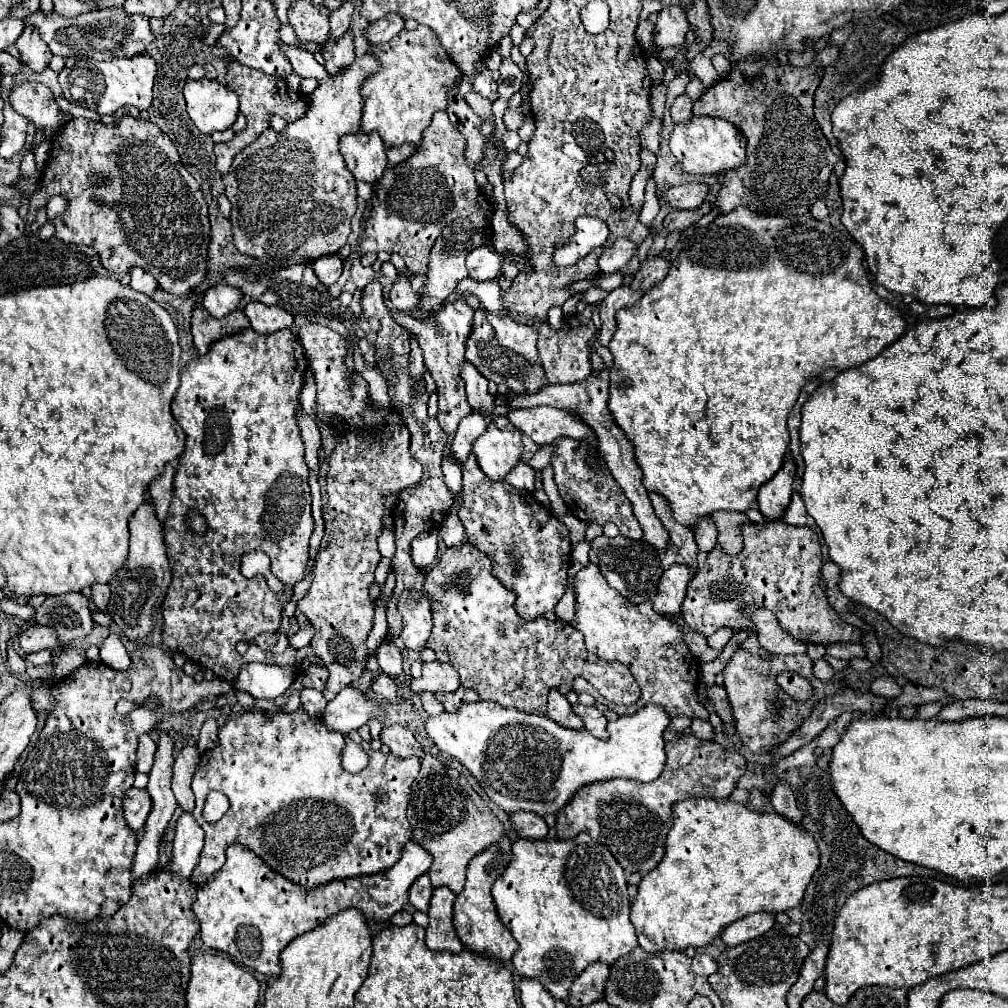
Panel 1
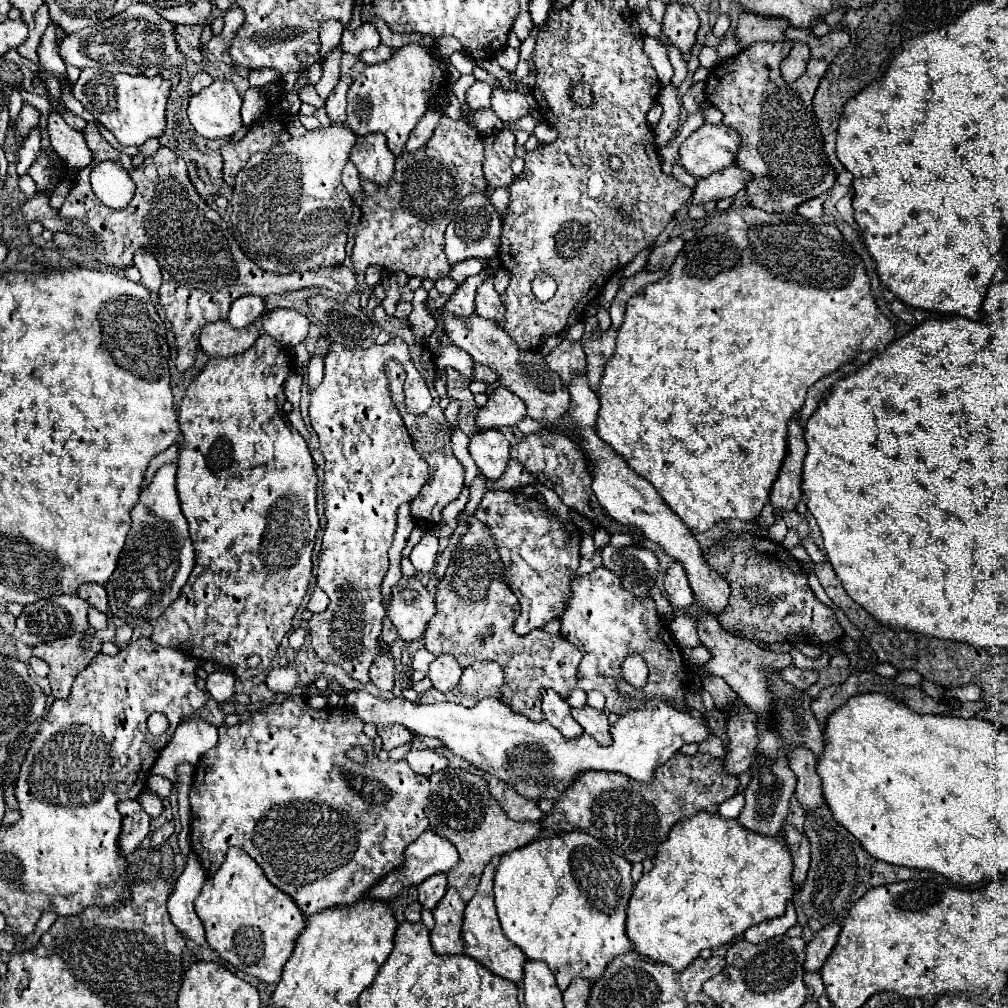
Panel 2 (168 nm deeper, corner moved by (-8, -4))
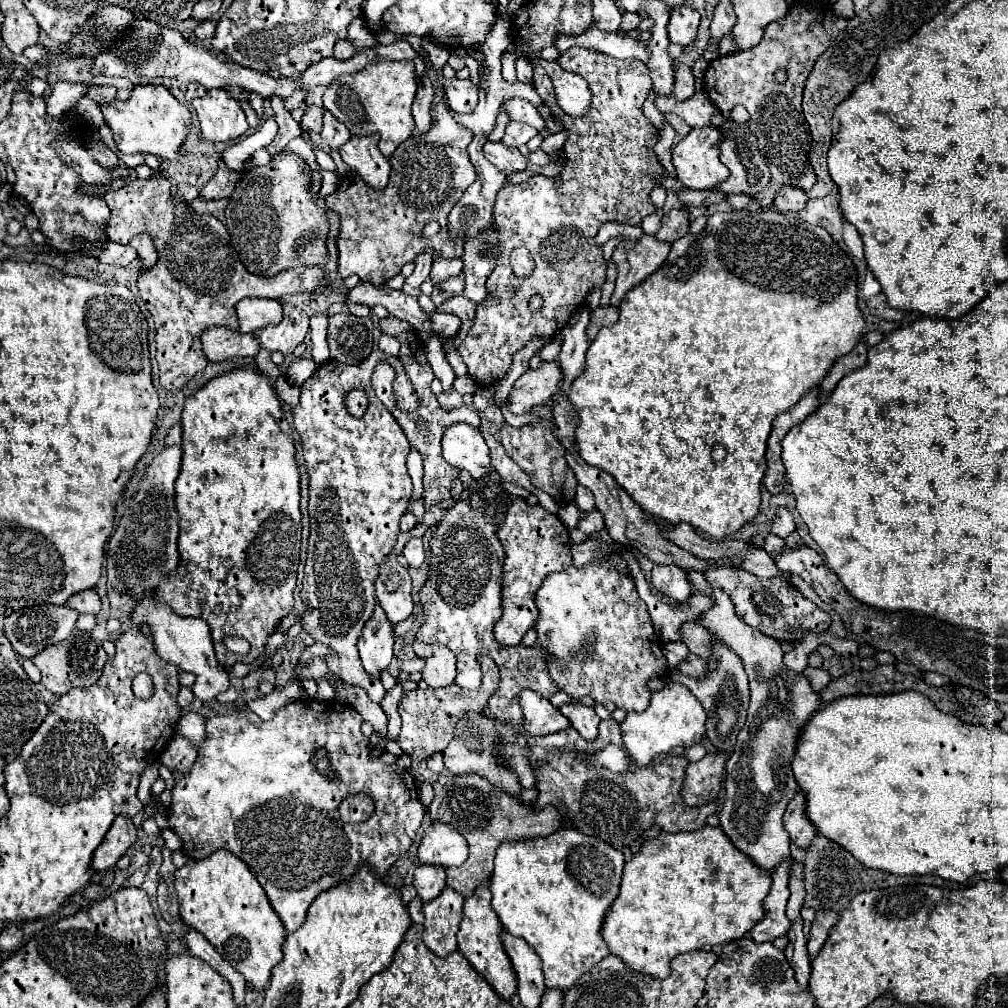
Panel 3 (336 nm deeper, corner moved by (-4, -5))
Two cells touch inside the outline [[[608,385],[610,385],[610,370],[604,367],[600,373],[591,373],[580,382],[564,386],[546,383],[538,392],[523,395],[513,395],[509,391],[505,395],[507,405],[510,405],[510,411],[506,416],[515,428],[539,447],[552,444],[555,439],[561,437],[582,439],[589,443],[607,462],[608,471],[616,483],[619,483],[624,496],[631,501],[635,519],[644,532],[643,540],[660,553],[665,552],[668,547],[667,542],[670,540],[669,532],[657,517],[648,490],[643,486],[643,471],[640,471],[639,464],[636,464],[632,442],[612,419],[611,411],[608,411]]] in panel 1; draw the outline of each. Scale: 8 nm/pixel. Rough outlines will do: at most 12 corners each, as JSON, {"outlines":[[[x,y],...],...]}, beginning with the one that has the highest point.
{"outlines":[[[610,370],[505,397],[510,410],[547,405],[590,426],[596,453],[631,501],[643,540],[665,552],[632,442],[608,411]],[[541,405],[510,410],[515,428],[539,447],[561,437],[593,449],[590,426],[568,410]]]}

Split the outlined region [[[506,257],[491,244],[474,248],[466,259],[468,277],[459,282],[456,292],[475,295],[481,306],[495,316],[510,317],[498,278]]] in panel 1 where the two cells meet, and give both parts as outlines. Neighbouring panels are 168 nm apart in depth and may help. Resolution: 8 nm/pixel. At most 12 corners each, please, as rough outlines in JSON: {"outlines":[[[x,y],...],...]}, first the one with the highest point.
{"outlines":[[[491,244],[466,259],[475,282],[502,275],[506,257]],[[499,278],[459,282],[456,292],[475,295],[486,311],[510,317]]]}

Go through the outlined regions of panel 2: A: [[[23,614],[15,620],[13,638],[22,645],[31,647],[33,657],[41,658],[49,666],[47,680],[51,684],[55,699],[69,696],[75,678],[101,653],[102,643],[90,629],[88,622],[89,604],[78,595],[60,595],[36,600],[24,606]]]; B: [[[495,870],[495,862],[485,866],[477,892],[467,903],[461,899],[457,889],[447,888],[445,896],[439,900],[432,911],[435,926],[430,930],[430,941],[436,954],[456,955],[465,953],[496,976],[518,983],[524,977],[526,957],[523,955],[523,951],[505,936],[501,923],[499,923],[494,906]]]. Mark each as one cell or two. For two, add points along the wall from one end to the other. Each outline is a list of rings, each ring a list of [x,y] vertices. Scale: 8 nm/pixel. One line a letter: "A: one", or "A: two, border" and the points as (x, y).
A: two, border (89, 629), (74, 631), (70, 635), (38, 643), (32, 648)
B: two, border (466, 903), (463, 910), (460, 932), (464, 952)

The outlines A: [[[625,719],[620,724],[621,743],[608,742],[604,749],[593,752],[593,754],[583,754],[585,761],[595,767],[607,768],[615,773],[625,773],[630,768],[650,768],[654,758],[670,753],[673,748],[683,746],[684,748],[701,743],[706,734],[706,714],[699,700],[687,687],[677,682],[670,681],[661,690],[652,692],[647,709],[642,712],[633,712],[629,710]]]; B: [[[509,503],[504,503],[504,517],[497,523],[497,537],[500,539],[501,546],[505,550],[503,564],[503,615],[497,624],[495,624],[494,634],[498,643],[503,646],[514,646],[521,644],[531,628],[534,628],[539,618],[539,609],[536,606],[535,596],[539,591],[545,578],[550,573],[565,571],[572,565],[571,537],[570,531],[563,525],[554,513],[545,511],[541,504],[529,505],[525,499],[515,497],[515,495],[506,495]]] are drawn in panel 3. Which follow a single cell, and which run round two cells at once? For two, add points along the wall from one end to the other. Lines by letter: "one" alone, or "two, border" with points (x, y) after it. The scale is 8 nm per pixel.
A: one
B: one

